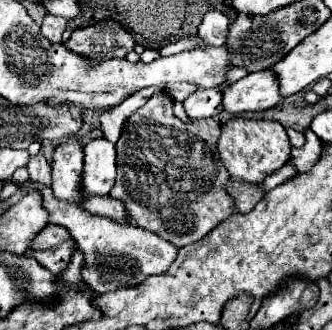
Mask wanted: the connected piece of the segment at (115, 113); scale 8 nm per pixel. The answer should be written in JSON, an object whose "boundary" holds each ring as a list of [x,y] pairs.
{"boundary":[[[159,85],[159,87],[145,87],[145,89],[137,91],[137,93],[133,93],[131,97],[127,97],[123,103],[111,107],[109,111],[103,111],[99,115],[99,123],[101,123],[99,129],[103,131],[103,137],[107,141],[111,141],[111,143],[117,143],[125,119],[131,113],[135,113],[139,107],[143,107],[143,103],[147,103],[149,95],[153,95],[155,91],[163,91],[163,85]]]}

